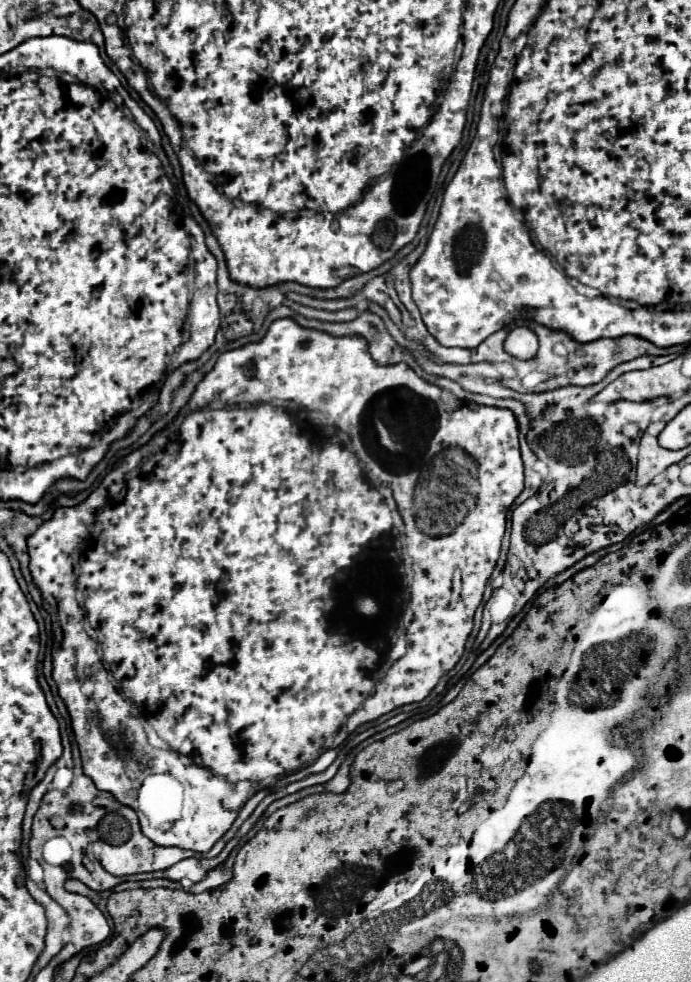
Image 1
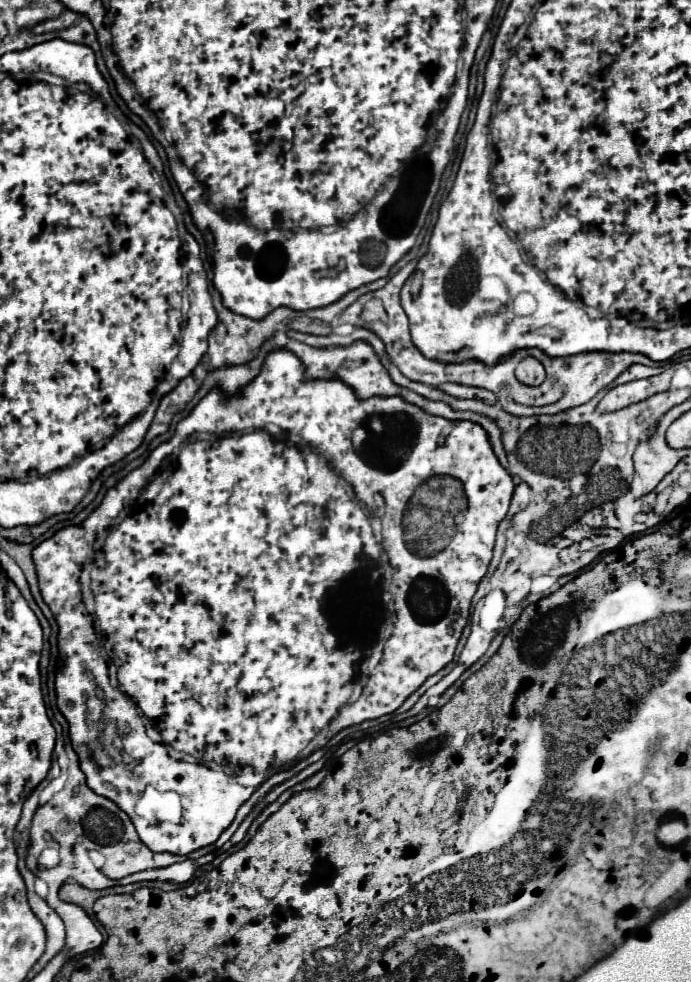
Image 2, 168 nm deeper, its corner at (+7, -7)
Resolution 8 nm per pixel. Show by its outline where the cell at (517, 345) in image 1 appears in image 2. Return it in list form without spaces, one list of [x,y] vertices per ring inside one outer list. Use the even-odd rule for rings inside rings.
[[[528,356],[518,364],[516,378],[526,386],[540,386],[546,378],[546,372],[544,372],[544,366],[536,358]]]

